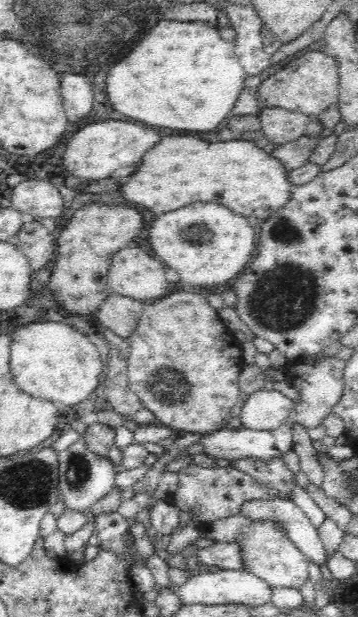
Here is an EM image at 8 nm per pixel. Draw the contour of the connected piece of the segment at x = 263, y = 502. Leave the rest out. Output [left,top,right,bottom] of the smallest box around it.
[241,499,328,566]

